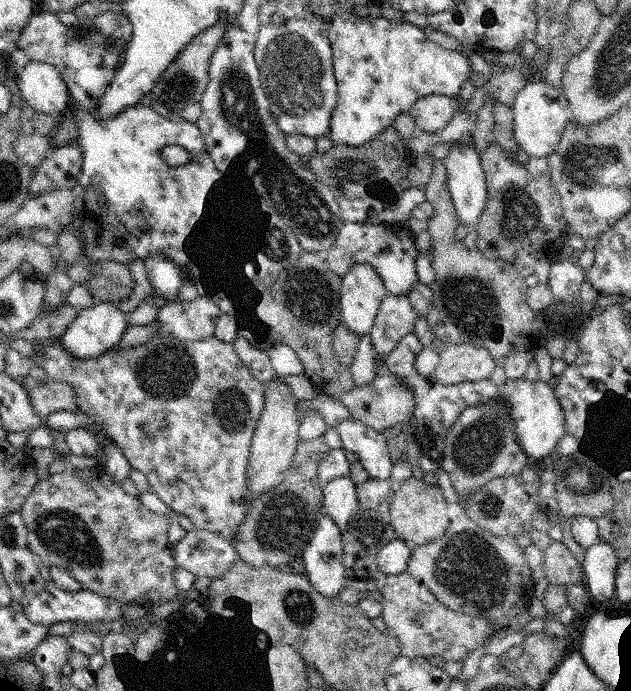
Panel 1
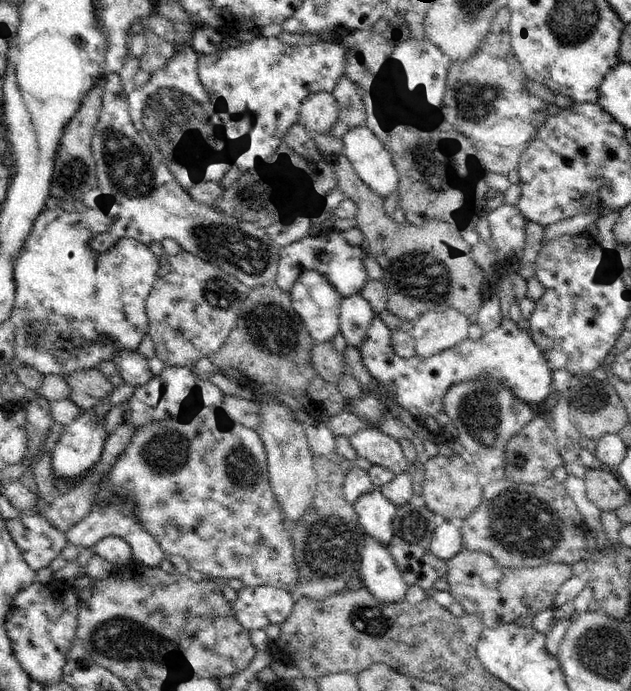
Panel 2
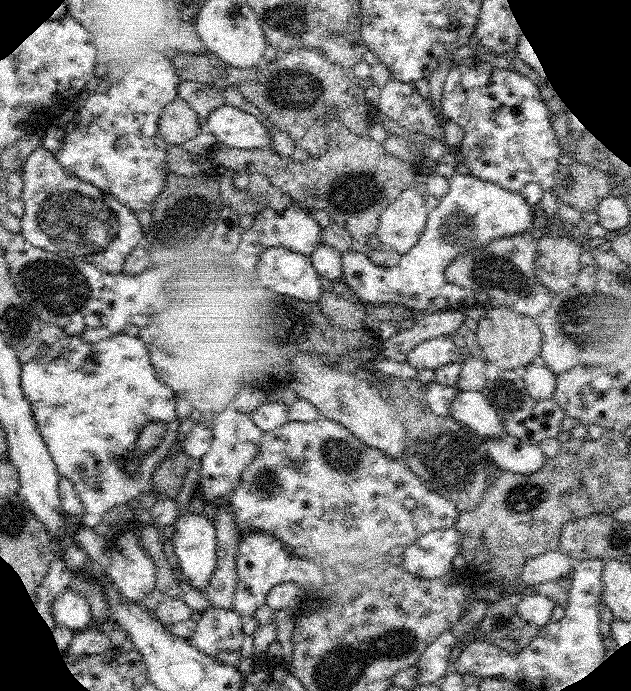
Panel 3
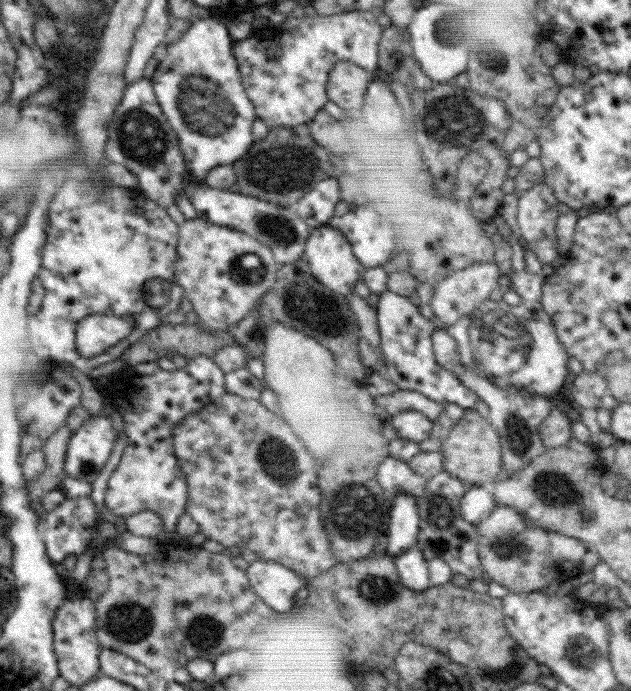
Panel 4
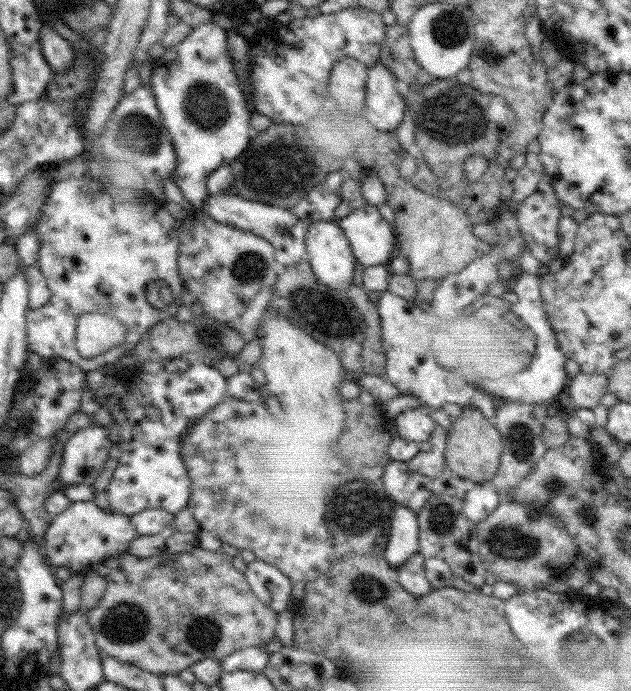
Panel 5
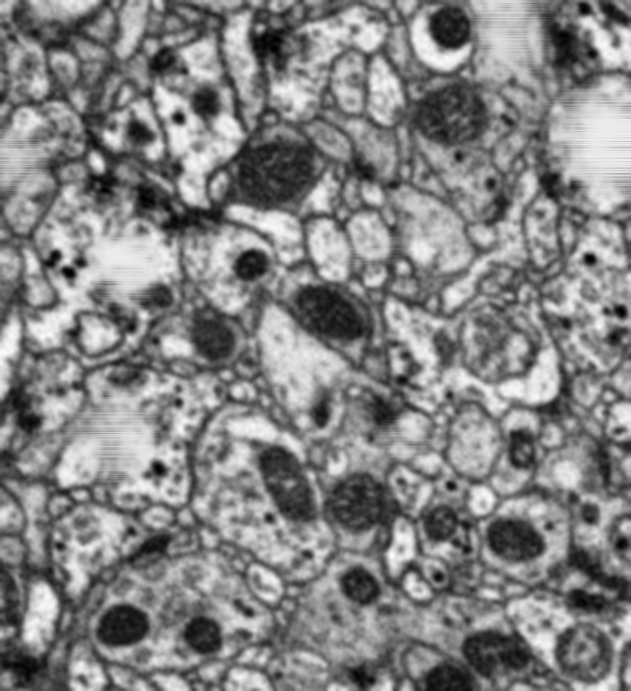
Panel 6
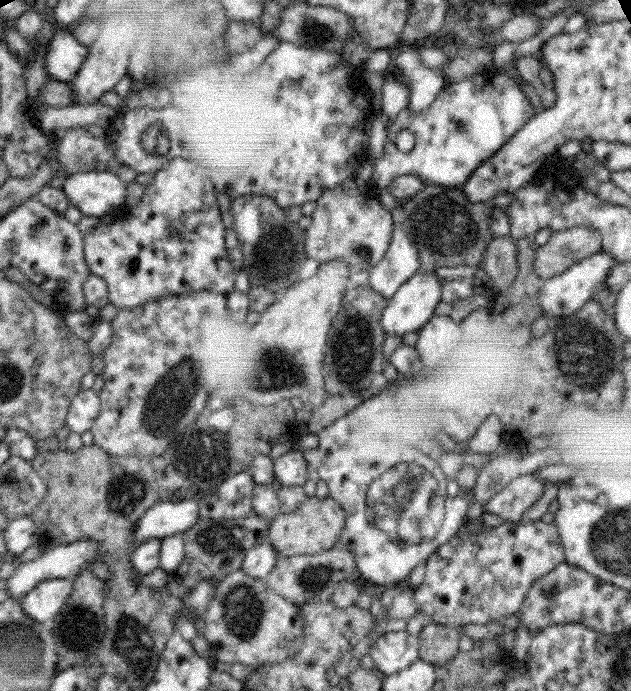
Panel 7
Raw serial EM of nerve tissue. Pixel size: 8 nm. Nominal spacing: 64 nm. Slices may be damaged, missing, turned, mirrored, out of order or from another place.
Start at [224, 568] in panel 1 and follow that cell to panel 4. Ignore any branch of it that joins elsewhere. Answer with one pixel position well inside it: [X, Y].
[277, 585]

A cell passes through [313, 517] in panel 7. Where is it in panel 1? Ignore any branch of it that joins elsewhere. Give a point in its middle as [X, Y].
[418, 512]

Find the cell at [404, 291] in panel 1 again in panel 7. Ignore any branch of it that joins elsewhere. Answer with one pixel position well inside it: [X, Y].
[440, 337]

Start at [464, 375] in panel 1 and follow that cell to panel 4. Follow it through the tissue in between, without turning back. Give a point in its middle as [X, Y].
[462, 293]

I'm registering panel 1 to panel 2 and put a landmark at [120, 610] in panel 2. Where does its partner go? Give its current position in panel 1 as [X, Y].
[68, 505]

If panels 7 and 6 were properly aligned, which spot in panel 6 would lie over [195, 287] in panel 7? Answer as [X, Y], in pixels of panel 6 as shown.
[207, 424]

